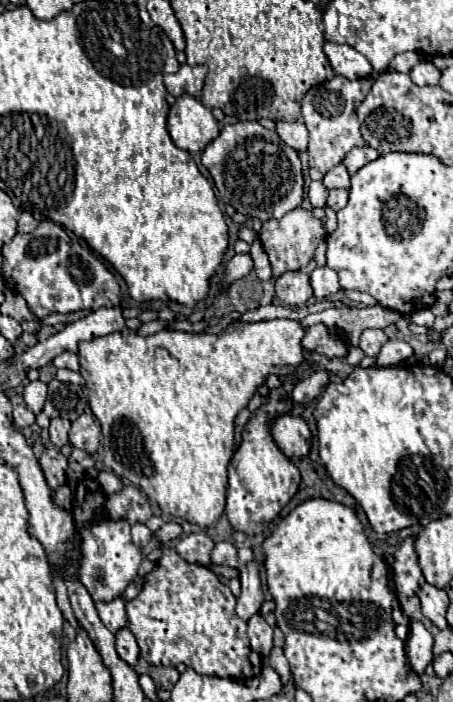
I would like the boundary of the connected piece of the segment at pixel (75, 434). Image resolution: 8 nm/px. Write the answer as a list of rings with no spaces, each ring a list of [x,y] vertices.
[[[83,413],[71,425],[69,443],[73,447],[77,447],[77,449],[83,449],[89,455],[95,455],[97,449],[99,449],[99,445],[101,445],[99,441],[101,441],[101,425],[99,425],[99,421],[93,415]]]

